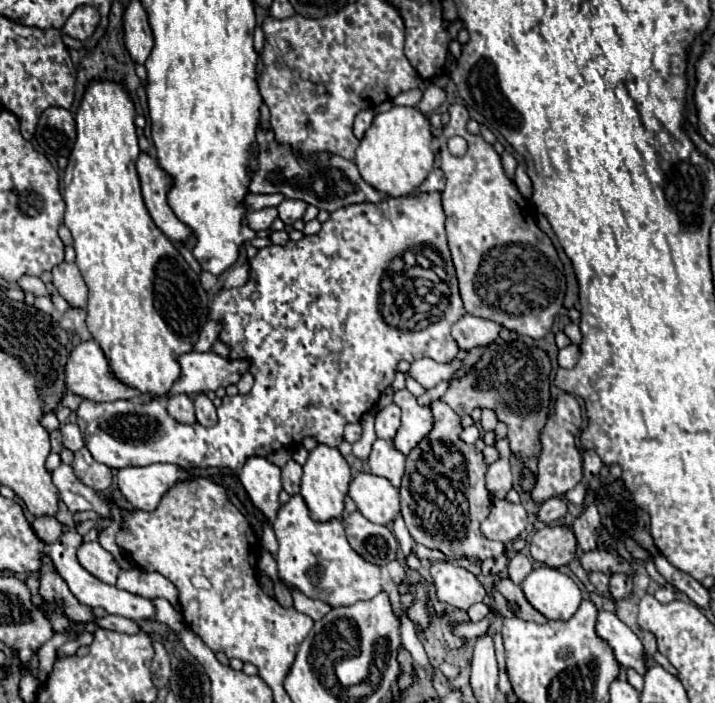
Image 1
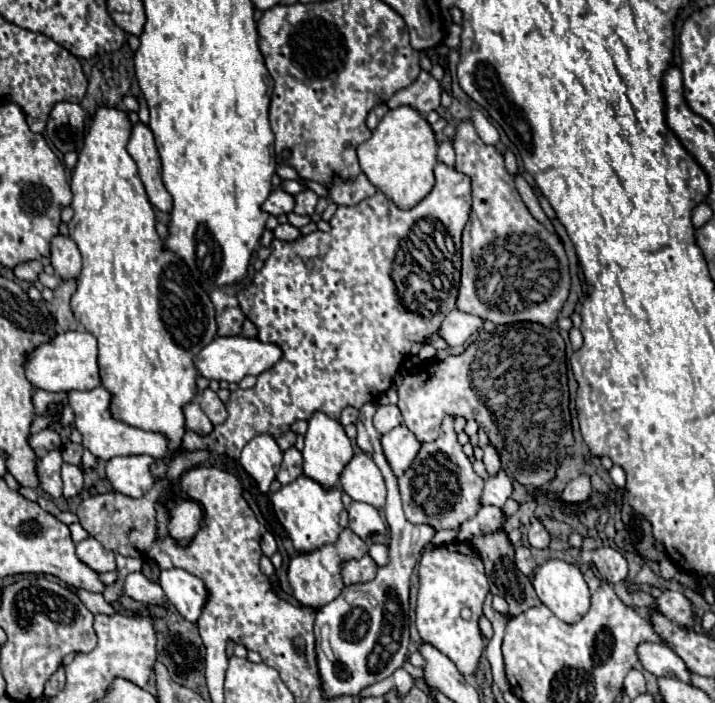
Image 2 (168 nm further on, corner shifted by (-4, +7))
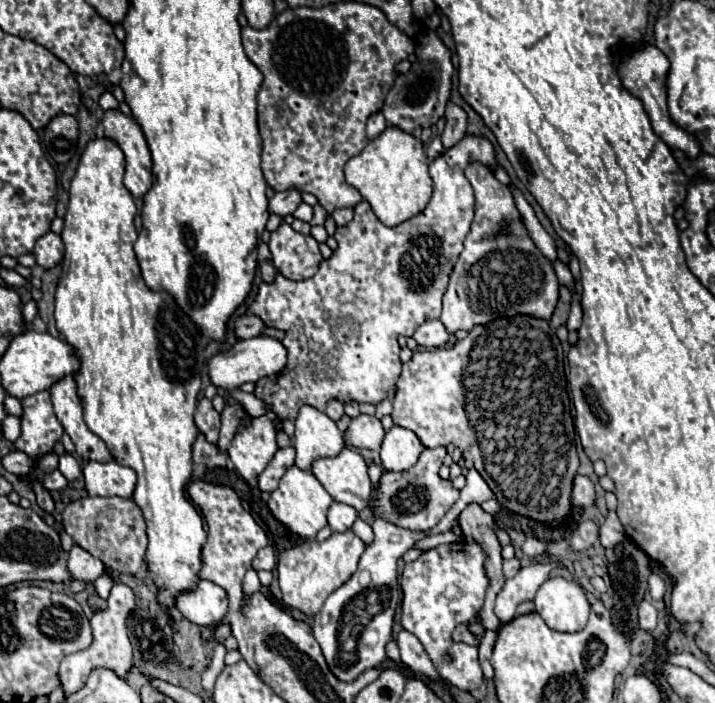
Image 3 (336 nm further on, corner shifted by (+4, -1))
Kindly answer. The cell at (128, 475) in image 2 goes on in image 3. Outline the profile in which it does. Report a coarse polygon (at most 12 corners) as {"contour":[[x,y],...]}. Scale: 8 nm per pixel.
{"contour":[[90,460],[90,496],[130,498],[136,472],[118,462]]}

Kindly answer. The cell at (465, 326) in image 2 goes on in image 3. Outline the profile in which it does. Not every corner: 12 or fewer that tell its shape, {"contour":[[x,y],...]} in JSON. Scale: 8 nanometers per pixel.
{"contour":[[428,320],[412,338],[418,346],[446,346],[448,332],[440,320]]}

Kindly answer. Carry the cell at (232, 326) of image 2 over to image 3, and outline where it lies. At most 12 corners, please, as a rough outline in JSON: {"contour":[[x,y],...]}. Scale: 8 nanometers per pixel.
{"contour":[[238,318],[234,328],[238,338],[256,338],[264,332],[262,318]]}

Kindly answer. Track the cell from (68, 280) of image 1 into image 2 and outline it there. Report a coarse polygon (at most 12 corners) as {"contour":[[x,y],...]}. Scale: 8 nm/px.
{"contour":[[72,238],[52,240],[52,266],[64,280],[76,280],[82,256]]}

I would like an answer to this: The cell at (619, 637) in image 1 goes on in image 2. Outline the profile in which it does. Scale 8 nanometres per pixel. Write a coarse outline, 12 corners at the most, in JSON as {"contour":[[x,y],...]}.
{"contour":[[642,642],[640,664],[654,676],[690,682],[682,658],[668,646]]}

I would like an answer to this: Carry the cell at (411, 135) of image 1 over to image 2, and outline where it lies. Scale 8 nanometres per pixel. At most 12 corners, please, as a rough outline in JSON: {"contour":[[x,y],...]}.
{"contour":[[394,108],[358,146],[368,180],[398,208],[434,186],[438,142]]}

